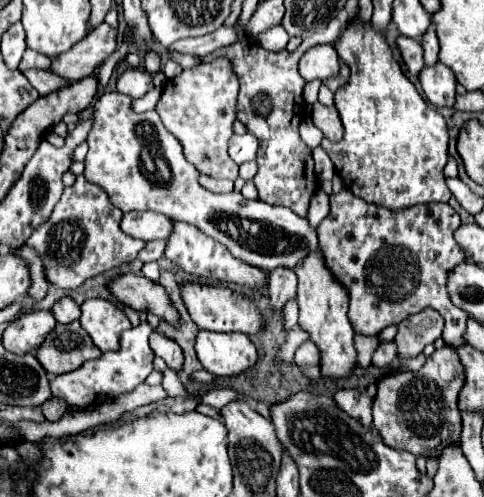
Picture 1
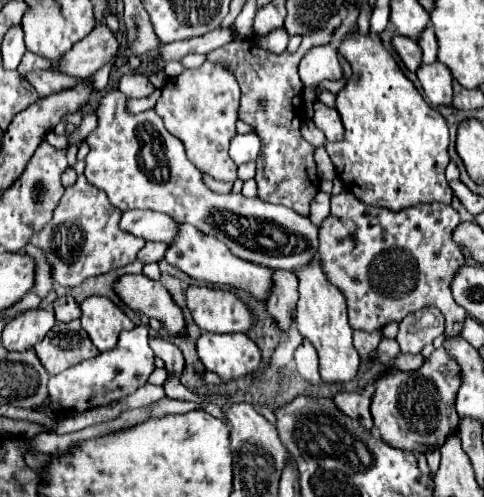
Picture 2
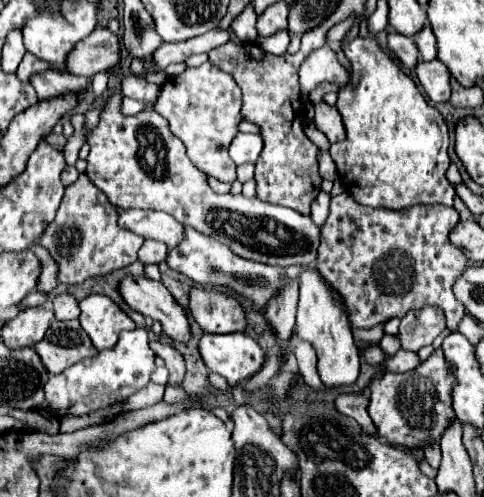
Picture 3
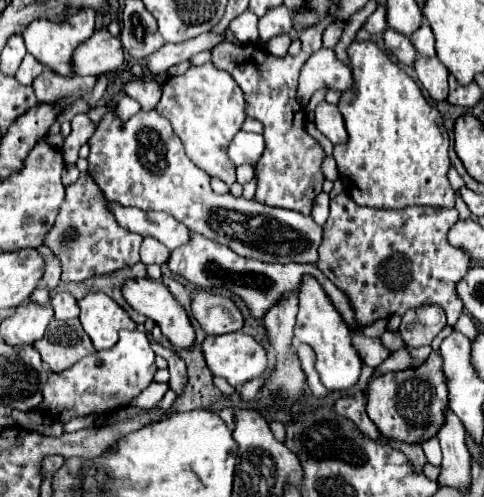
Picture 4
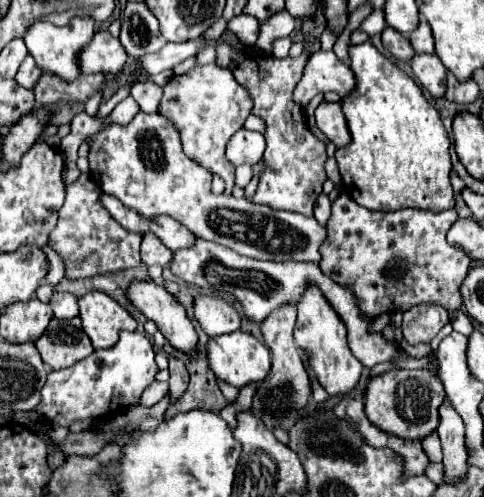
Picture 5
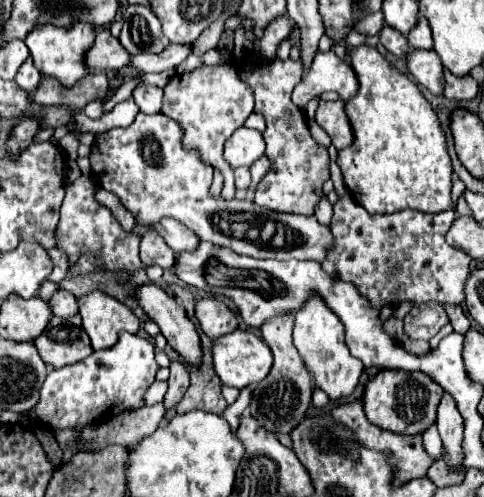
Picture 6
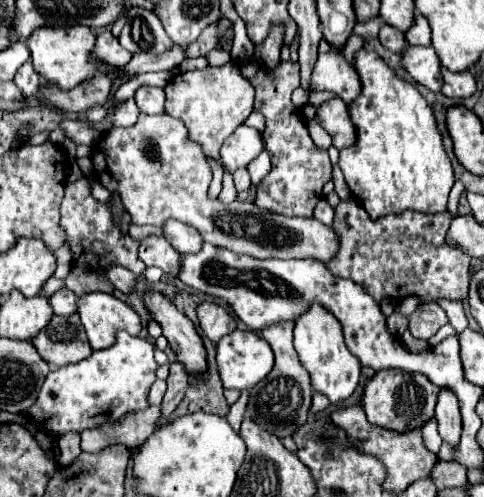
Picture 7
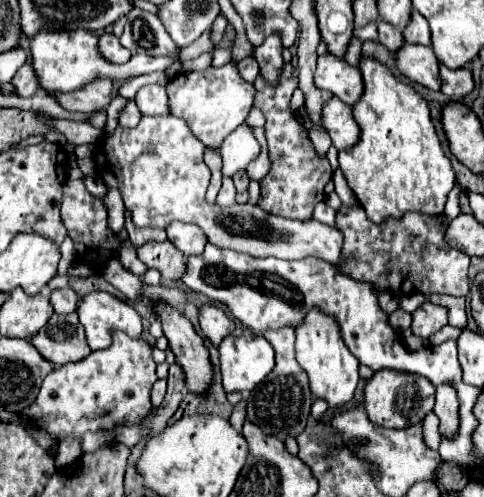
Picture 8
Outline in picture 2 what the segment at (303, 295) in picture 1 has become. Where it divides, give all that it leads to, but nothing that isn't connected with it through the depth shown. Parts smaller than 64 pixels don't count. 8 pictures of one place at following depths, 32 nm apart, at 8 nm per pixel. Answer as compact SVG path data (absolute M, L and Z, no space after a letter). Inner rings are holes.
M312 260L312 264L306 264L296 272L300 286L300 298L298 298L298 312L296 312L296 326L300 334L306 336L314 344L320 356L320 376L324 382L348 382L356 376L356 370L360 366L360 358L356 348L352 346L352 328L348 324L346 316L346 298L344 294L328 280L318 260Z

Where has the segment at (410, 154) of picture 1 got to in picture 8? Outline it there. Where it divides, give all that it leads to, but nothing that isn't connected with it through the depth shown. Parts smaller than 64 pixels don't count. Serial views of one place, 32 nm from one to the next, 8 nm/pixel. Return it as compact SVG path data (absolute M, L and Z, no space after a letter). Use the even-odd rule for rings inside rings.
M360 54L358 68L364 78L364 94L352 106L352 116L360 126L360 140L352 148L340 150L338 156L340 168L346 176L348 186L358 198L358 204L366 210L368 218L376 224L386 220L388 216L402 218L408 210L418 210L422 214L432 214L432 216L442 214L448 192L456 184L456 176L450 158L444 154L442 144L438 140L428 102L412 86L394 78L392 72L372 56Z

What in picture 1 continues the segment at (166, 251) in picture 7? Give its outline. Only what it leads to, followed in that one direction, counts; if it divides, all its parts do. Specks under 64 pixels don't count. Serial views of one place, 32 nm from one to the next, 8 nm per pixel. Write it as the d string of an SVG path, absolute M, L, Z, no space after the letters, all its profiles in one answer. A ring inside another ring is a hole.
M164 240L146 242L146 246L144 246L144 248L140 250L140 254L138 254L138 260L142 260L142 262L158 260L158 258L164 254L164 248L166 248L166 242L164 242Z

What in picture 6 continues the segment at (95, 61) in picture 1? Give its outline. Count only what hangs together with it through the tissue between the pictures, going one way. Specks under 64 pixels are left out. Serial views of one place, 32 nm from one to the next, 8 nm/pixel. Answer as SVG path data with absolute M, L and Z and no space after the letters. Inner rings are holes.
M100 30L84 60L88 60L88 68L92 68L92 72L118 72L128 64L130 54L122 48L118 38L108 30Z

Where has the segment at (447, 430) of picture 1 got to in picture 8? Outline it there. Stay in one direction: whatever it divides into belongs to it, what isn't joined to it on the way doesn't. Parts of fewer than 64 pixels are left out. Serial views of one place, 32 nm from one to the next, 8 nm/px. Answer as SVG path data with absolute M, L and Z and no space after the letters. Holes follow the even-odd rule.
M378 370L366 384L364 406L368 418L384 428L406 428L416 422L422 422L428 412L434 408L436 386L420 374L408 374L398 370Z

